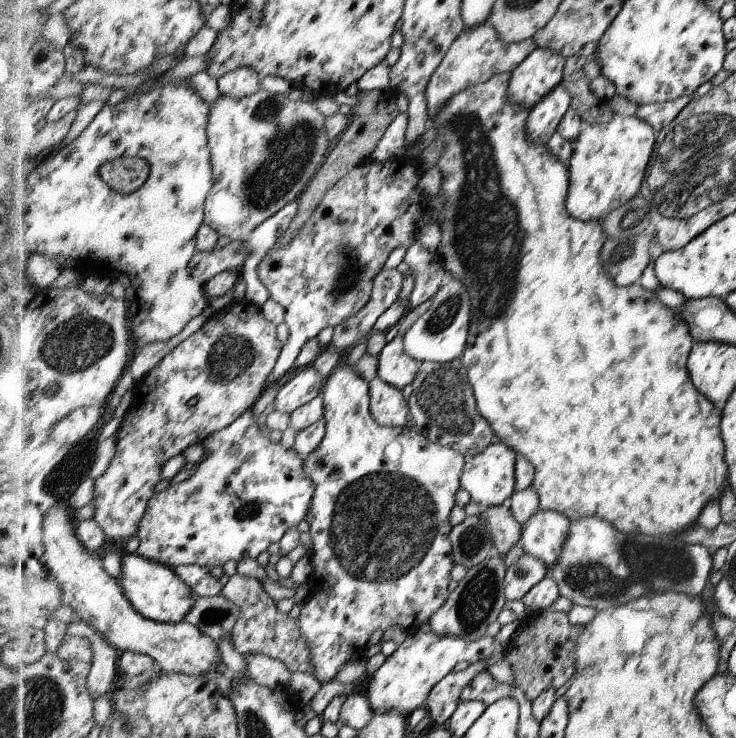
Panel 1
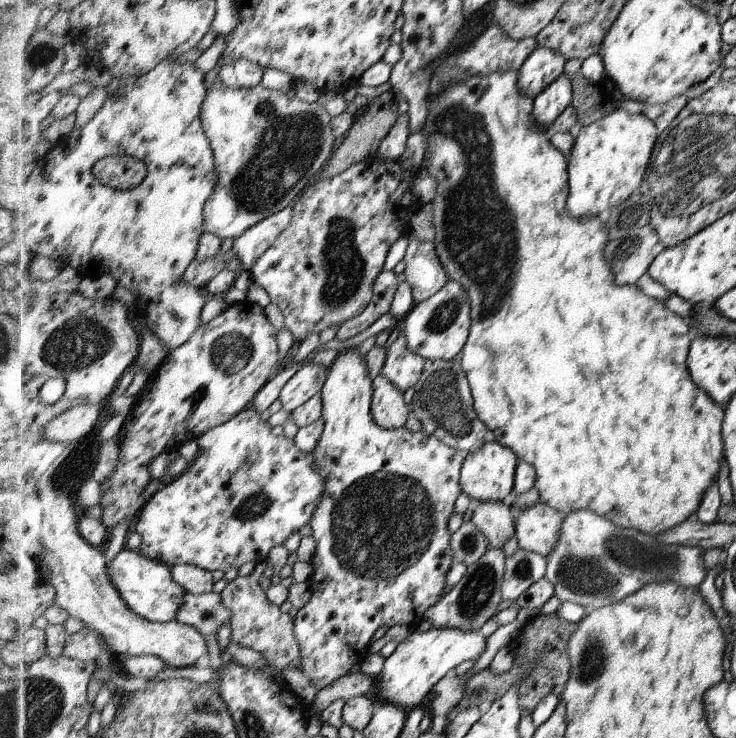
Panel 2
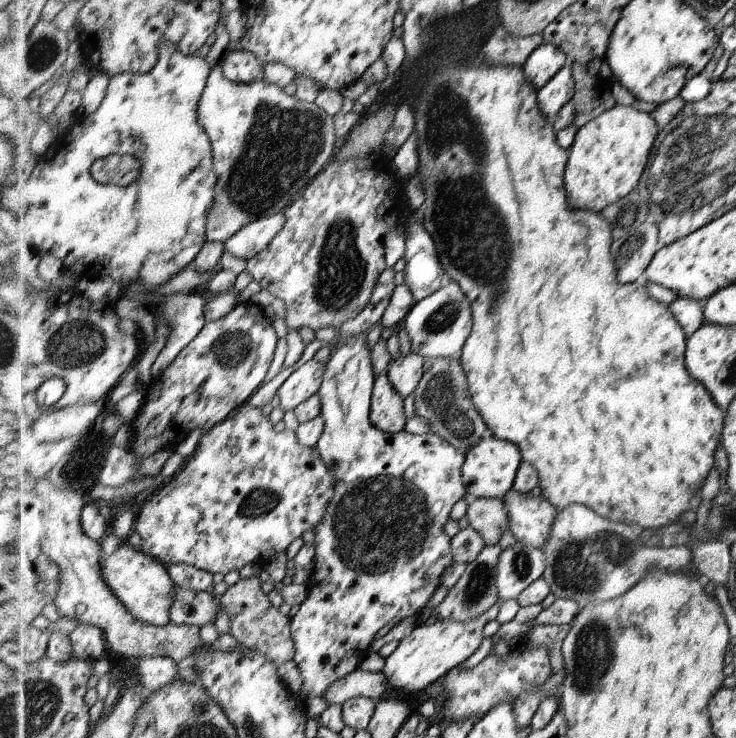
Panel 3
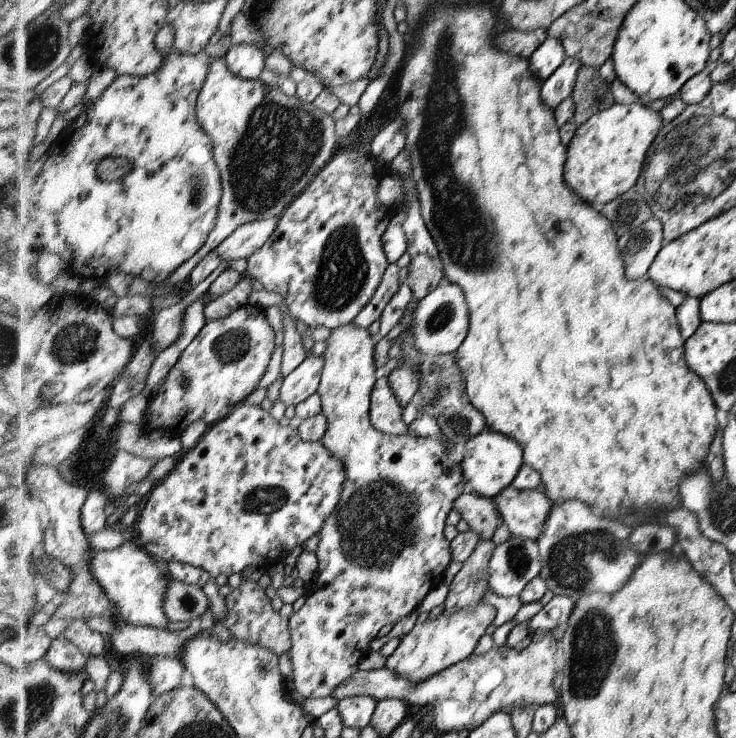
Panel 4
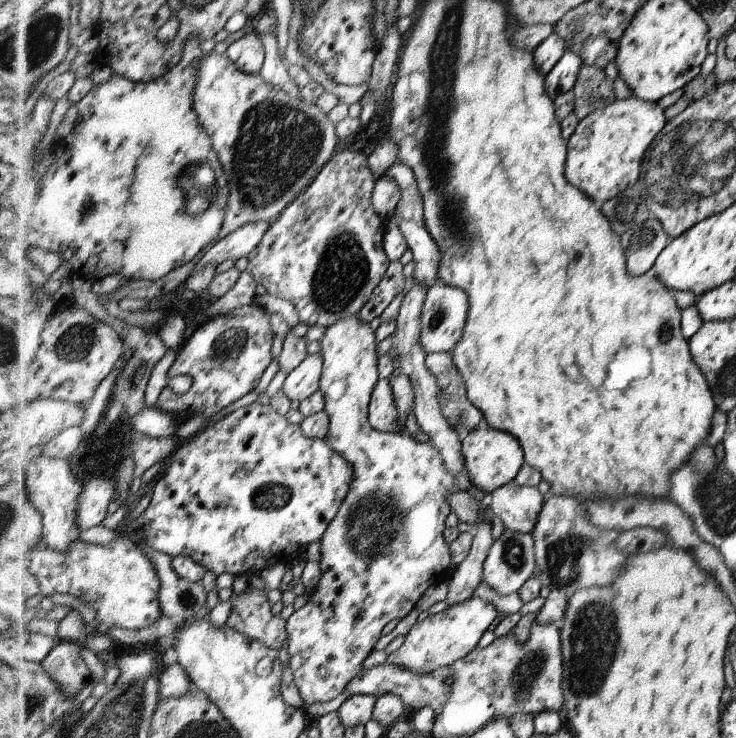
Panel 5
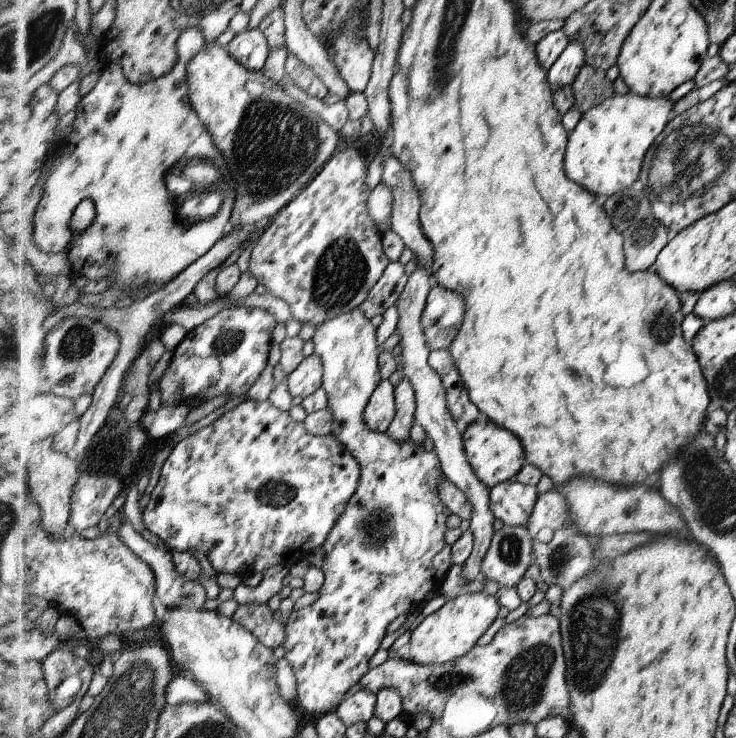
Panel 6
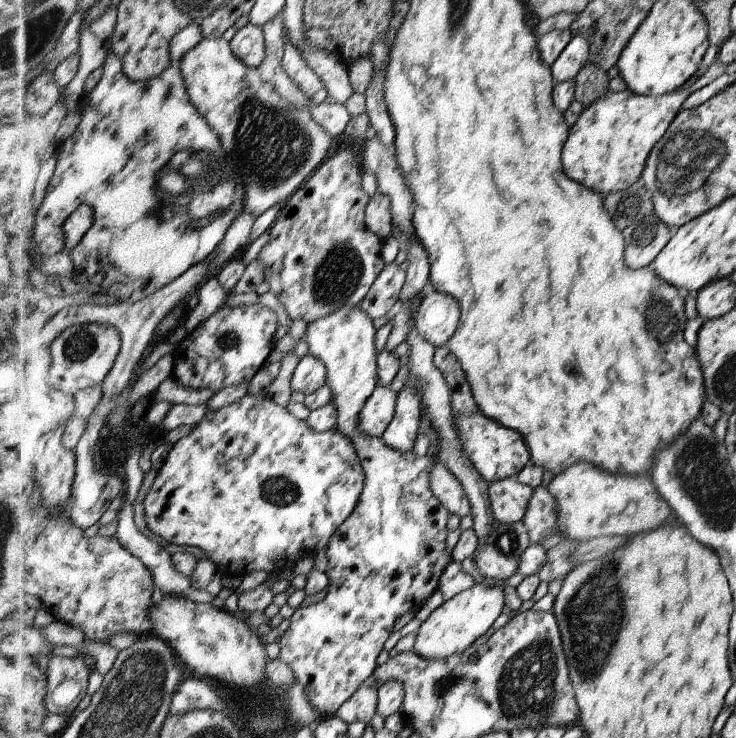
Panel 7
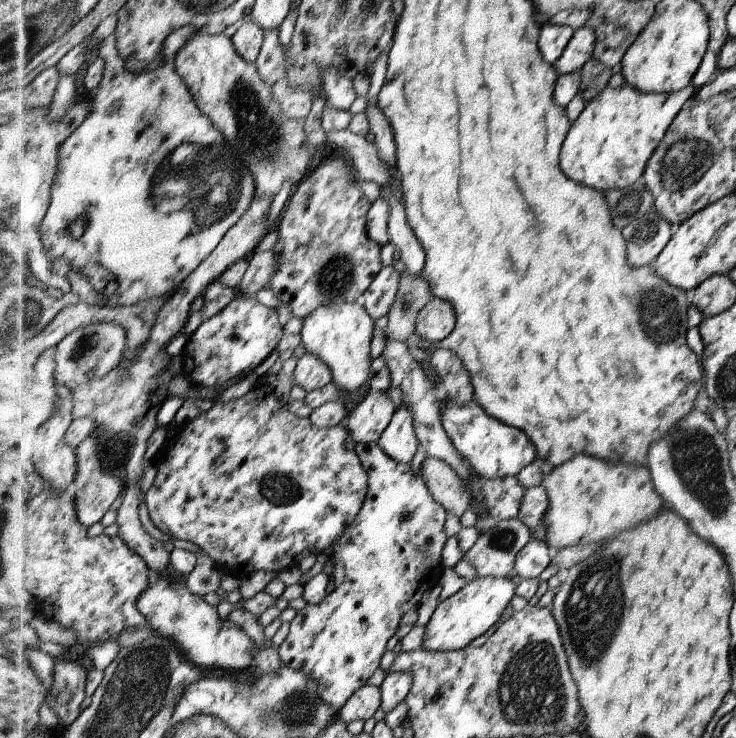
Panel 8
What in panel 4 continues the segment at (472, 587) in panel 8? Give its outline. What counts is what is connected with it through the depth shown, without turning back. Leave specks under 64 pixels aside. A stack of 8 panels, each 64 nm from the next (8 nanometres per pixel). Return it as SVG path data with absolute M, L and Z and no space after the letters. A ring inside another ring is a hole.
M484 603L478 604L470 612L466 610L460 610L456 614L443 612L434 620L416 621L414 628L401 638L398 647L386 659L385 667L396 672L400 678L408 678L414 684L438 676L440 672L467 659L474 652L486 628L495 622L497 614L498 610L494 605Z

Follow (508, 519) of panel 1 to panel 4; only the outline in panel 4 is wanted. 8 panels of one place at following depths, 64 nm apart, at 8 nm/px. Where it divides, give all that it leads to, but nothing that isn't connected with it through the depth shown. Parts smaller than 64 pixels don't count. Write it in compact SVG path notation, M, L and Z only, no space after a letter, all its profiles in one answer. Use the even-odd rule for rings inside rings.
M465 491L460 494L454 507L462 514L462 520L466 520L469 528L476 531L482 540L492 541L497 527L503 520L496 510L493 498Z

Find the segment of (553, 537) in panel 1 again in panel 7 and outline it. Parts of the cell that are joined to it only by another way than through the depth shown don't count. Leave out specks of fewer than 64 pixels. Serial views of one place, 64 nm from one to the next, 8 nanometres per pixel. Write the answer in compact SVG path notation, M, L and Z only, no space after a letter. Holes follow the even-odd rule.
M516 476L508 477L507 479L499 480L498 482L489 483L488 494L494 518L501 523L508 524L523 522L524 516L527 515L528 503L531 502L534 491L534 488L522 484Z

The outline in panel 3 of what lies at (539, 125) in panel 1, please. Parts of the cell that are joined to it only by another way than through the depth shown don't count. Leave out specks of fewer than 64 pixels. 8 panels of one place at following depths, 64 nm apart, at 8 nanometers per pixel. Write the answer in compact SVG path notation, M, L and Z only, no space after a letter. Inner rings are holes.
M567 62L563 70L538 91L542 116L553 120L560 112L560 108L573 100L575 90L575 82L572 78L572 63Z

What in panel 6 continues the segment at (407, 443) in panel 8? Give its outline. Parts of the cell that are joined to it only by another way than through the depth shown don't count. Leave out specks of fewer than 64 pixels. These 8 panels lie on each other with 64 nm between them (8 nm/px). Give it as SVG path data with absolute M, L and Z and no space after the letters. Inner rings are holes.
M404 377L394 386L394 394L396 416L385 433L392 436L394 440L406 442L410 436L410 430L414 426L414 420L416 420L415 389L411 382Z

